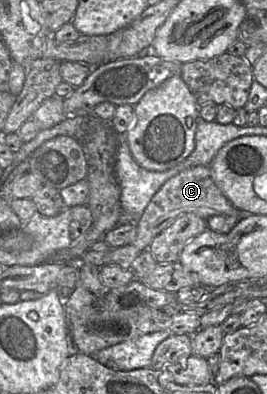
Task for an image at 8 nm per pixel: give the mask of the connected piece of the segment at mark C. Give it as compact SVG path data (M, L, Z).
M198 165L187 168L167 180L155 193L136 222L136 237L131 245L140 251L148 249L150 242L175 219L184 214L195 214L207 220L211 216L227 215L241 217L241 213L216 186L209 166Z

